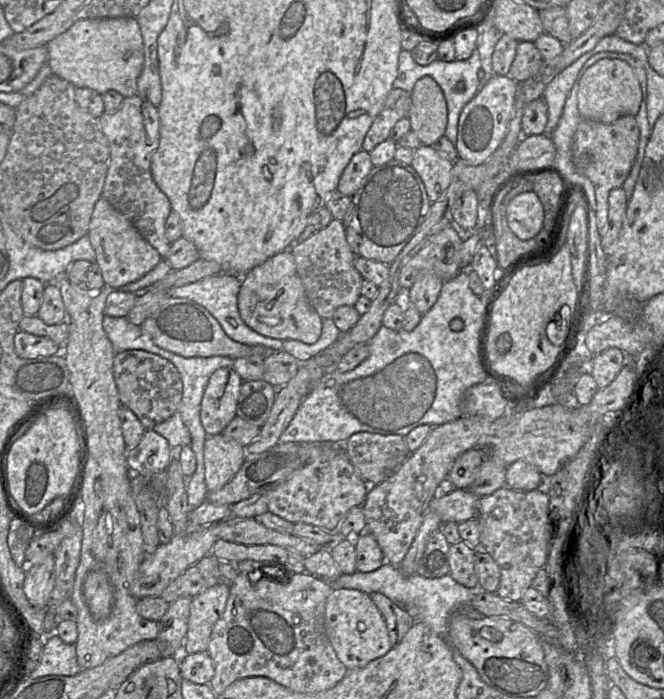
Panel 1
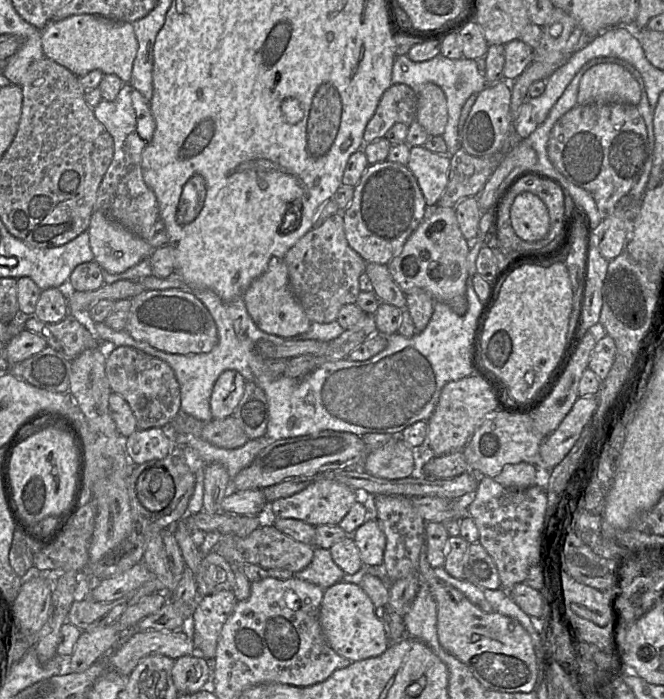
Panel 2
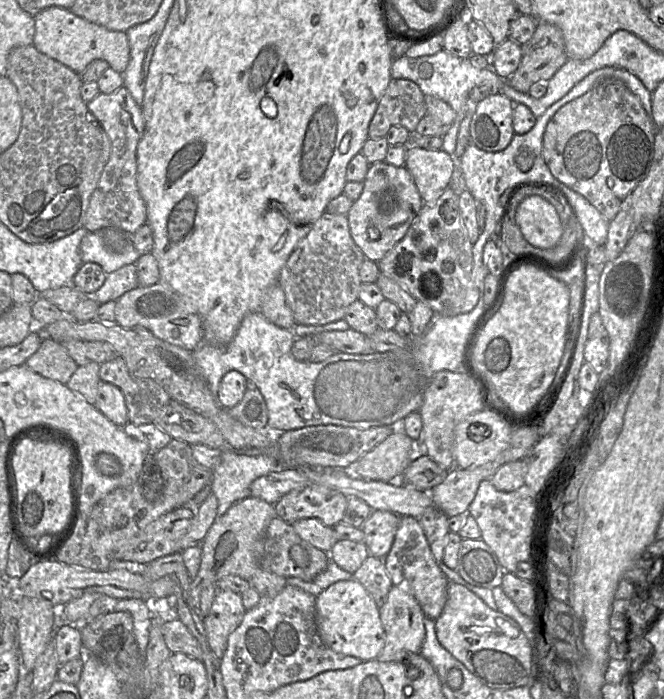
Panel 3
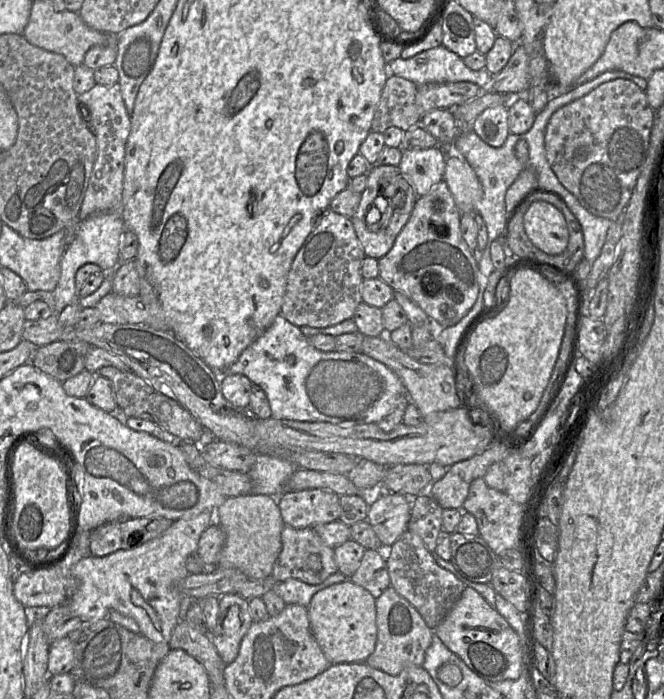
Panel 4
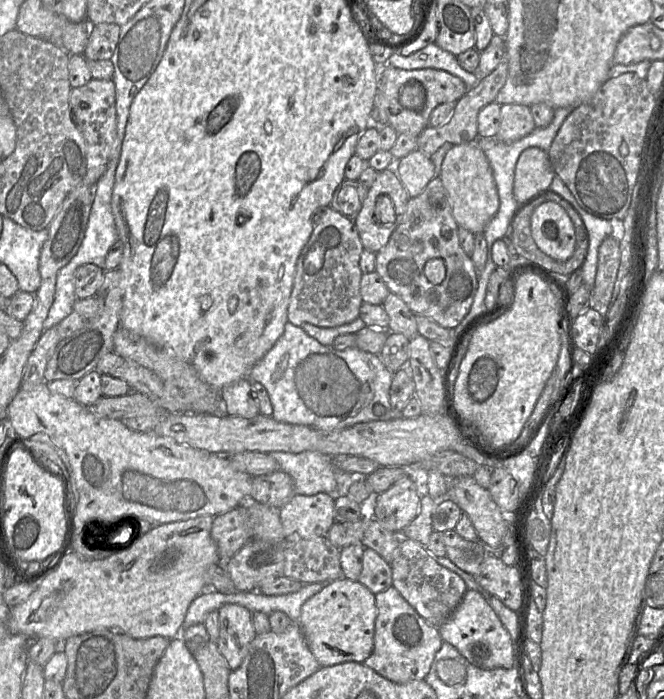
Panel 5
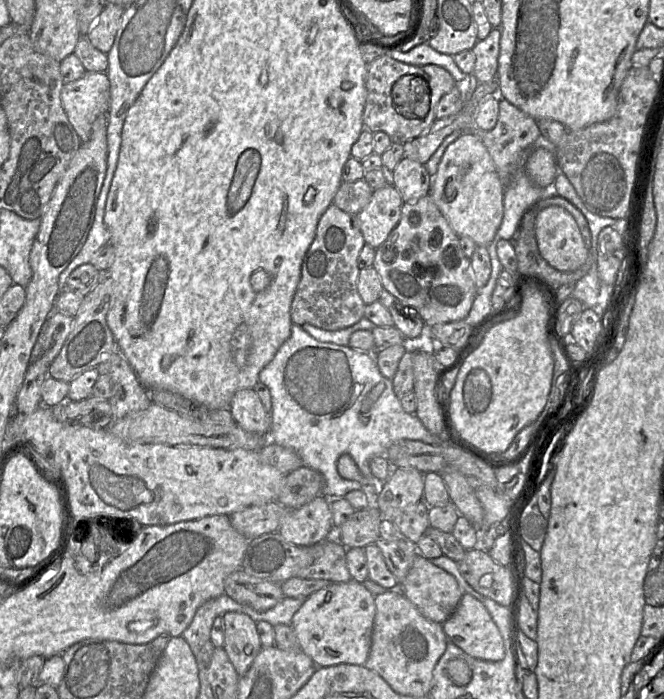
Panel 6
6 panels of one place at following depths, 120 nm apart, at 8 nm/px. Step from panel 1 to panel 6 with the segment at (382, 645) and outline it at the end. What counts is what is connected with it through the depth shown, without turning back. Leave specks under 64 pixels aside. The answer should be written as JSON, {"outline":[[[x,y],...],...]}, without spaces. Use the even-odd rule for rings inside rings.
{"outline":[[[351,580],[331,583],[307,597],[294,614],[291,626],[298,639],[299,648],[318,667],[364,665],[371,649],[375,615],[375,597],[362,583]]]}

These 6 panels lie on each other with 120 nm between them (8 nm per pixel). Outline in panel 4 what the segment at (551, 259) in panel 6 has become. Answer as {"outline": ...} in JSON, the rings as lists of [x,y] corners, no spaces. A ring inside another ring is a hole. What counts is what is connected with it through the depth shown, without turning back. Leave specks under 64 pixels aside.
{"outline":[[[537,200],[525,211],[524,229],[530,241],[549,255],[565,251],[569,230],[564,215],[550,203]]]}

